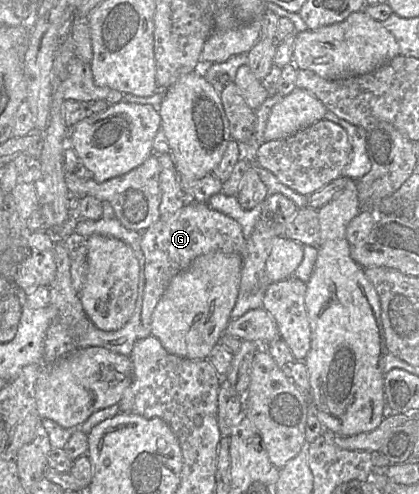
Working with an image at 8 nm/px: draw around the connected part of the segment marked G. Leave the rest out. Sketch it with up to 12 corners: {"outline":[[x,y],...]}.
{"outline":[[187,201],[141,234],[141,323],[198,256],[243,256],[231,217]]}

